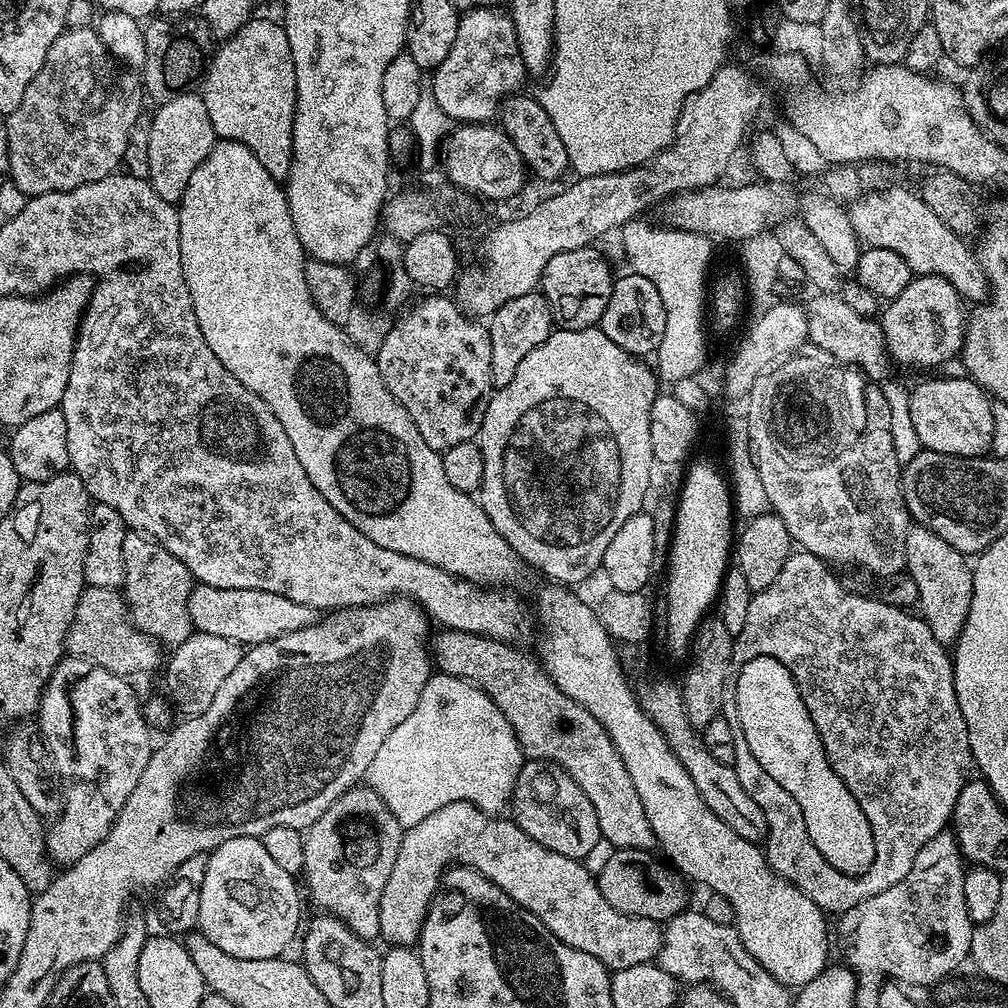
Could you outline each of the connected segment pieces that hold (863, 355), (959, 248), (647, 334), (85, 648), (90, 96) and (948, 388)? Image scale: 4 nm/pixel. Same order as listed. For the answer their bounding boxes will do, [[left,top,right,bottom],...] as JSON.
[[806,294,890,382],[847,188,988,303],[598,275,666,358],[64,586,162,678],[6,27,142,197],[910,376,994,456]]

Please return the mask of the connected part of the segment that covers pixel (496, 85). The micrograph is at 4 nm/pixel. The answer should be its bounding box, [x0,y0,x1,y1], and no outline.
[430,7,526,124]

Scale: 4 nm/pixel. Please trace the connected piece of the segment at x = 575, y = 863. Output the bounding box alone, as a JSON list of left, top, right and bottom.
[378,800,662,972]

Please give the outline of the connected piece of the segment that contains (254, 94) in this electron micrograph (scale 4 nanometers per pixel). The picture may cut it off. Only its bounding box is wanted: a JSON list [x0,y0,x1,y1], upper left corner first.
[202,18,296,181]

